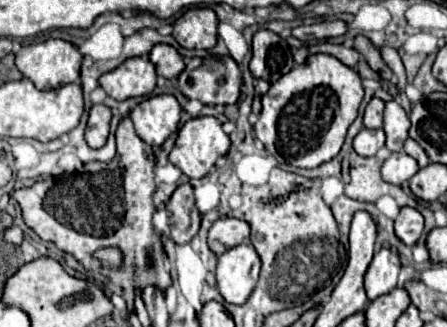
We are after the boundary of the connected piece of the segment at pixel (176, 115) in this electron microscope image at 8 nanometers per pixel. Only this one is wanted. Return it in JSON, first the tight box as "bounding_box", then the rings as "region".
{"bounding_box":[130,94,180,146],"region":[[[156,94],[144,98],[130,112],[136,134],[150,146],[160,146],[180,122],[180,104],[172,94]]]}

